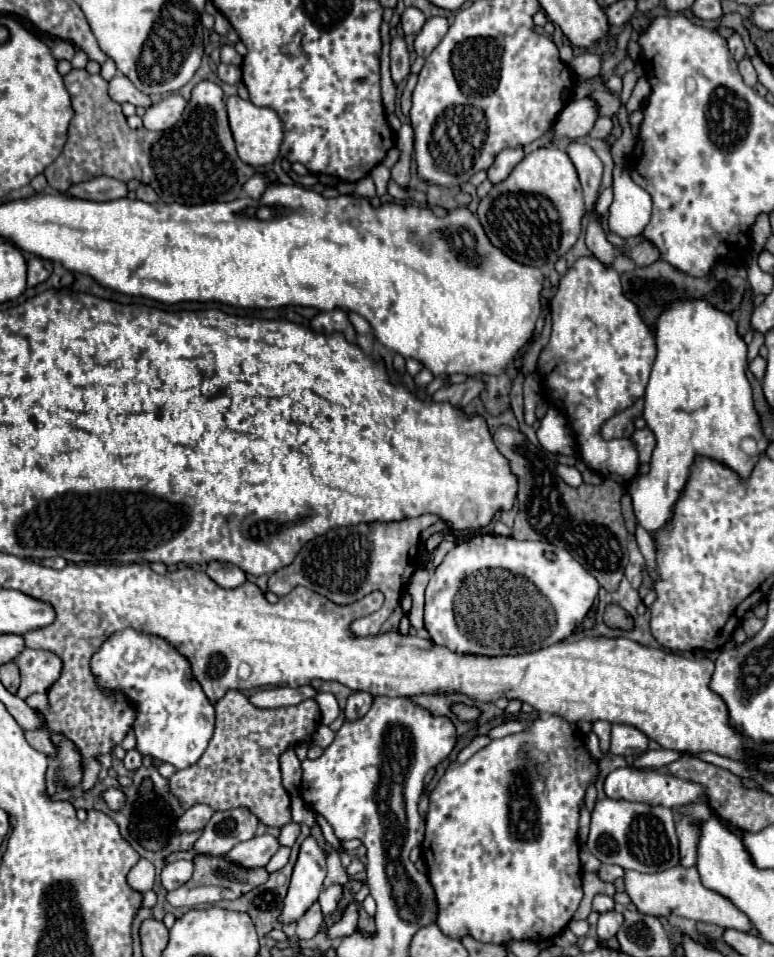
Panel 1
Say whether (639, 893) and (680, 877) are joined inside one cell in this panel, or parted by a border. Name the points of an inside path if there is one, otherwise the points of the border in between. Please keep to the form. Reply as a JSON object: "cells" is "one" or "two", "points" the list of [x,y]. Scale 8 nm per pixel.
{"cells":"one","points":[[657,884]]}

